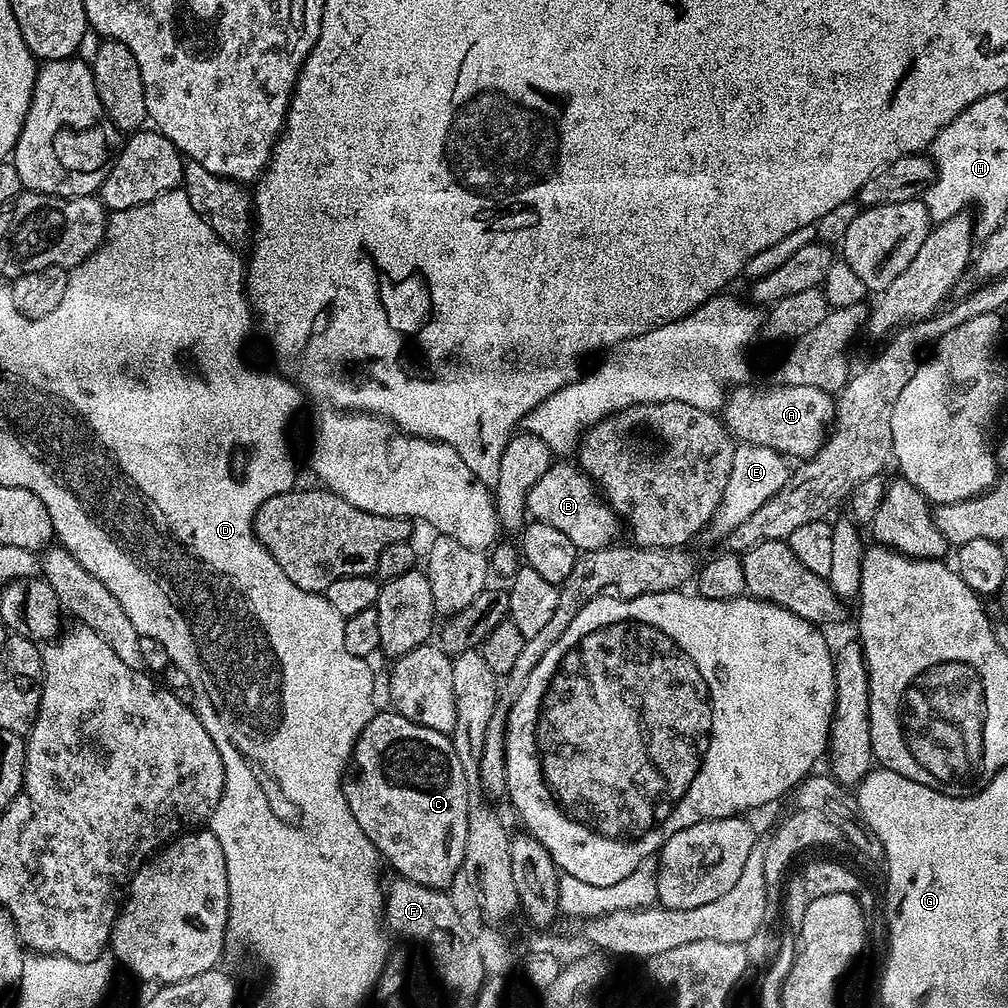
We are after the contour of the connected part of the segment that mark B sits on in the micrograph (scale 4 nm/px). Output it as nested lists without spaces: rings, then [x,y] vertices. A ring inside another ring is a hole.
[[[554,462],[545,474],[542,474],[538,482],[530,488],[527,494],[527,510],[532,520],[546,522],[556,530],[570,538],[577,551],[581,553],[611,547],[617,536],[621,523],[615,512],[609,507],[607,501],[596,491],[595,484],[585,473],[577,467],[571,468],[568,462]]]

